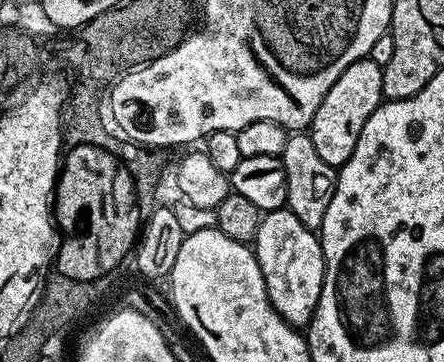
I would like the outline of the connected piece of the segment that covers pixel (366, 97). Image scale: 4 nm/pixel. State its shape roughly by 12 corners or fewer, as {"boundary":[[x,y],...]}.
{"boundary":[[381,65],[346,66],[326,90],[310,135],[338,170],[382,103]]}

